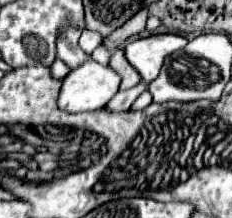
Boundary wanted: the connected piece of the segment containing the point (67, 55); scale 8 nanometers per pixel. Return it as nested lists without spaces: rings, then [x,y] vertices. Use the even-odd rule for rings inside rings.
[[[62,26],[58,30],[58,38],[56,38],[58,58],[64,60],[70,68],[78,68],[88,60],[88,56],[78,48],[80,34],[82,34],[82,28],[76,28],[76,26]]]

